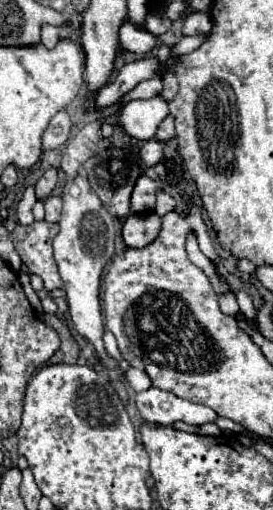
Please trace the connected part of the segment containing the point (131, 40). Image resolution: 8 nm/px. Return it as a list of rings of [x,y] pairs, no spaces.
[[[125,21],[119,29],[119,43],[121,43],[123,49],[127,49],[131,53],[141,53],[143,55],[143,53],[147,53],[155,47],[155,41],[157,41],[157,37],[153,33],[141,31],[129,21]]]

